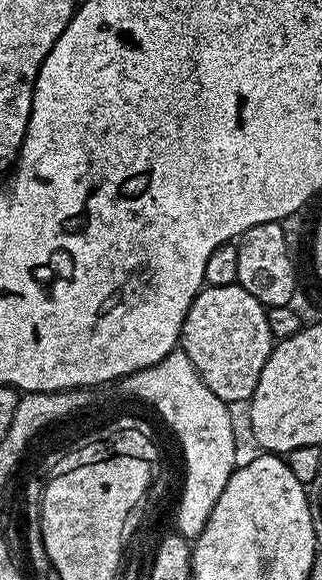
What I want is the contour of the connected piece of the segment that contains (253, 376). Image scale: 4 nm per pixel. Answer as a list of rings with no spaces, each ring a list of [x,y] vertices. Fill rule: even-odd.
[[[233,284],[226,287],[207,285],[192,300],[192,308],[188,308],[188,316],[184,316],[180,349],[192,360],[196,372],[220,396],[220,400],[230,402],[246,400],[256,392],[256,384],[260,384],[260,372],[264,372],[264,364],[268,364],[268,356],[274,351],[276,339],[268,328],[267,307],[262,305],[252,292],[243,286]]]

